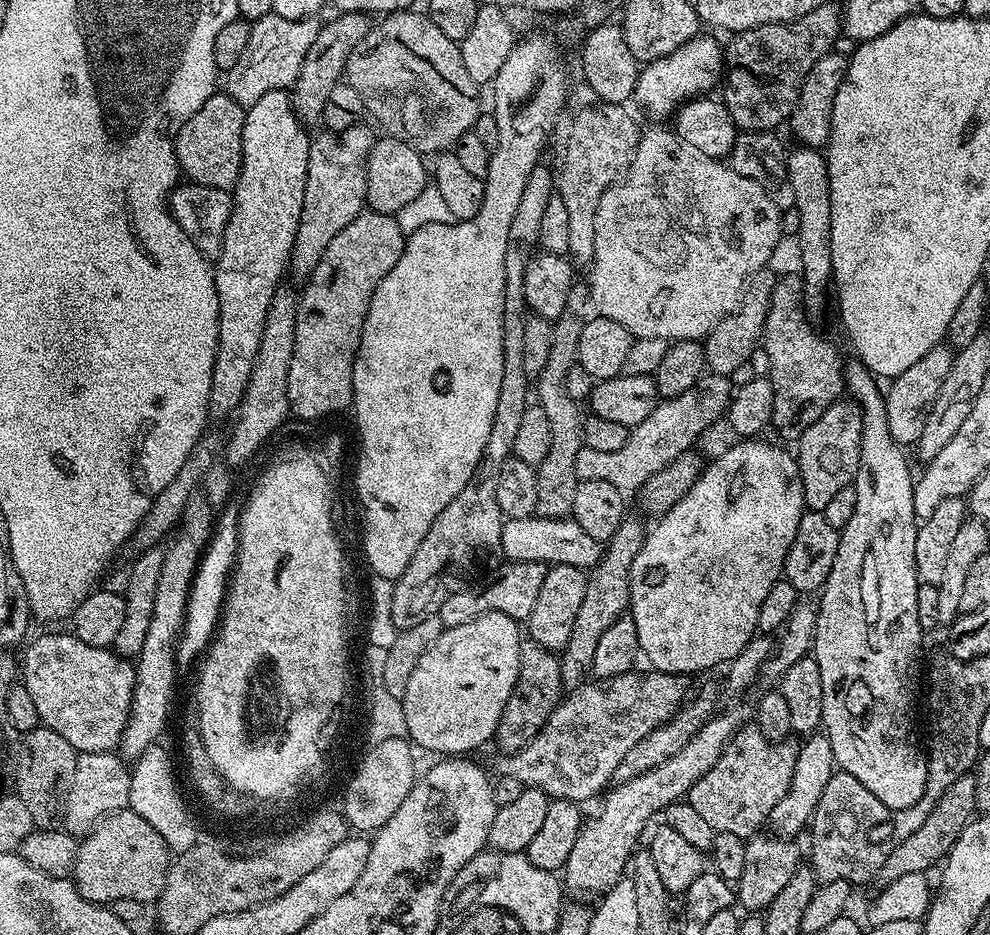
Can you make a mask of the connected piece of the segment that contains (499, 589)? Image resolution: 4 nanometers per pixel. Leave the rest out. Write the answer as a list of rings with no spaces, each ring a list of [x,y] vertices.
[[[500,562],[500,565],[485,578],[481,584],[473,588],[460,588],[452,592],[440,604],[438,615],[445,628],[462,626],[462,622],[470,622],[482,614],[497,612],[506,614],[518,622],[527,621],[530,610],[534,610],[534,602],[540,593],[542,582],[546,578],[549,565],[538,562]]]

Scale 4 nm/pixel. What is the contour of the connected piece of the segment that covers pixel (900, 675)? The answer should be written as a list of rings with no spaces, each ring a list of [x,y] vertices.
[[[849,359],[844,366],[844,387],[847,395],[856,401],[860,407],[862,418],[862,442],[860,443],[860,465],[854,481],[858,503],[854,505],[854,514],[850,522],[846,522],[844,528],[839,529],[840,541],[838,542],[838,554],[834,558],[834,566],[830,566],[830,578],[826,578],[824,587],[819,593],[820,604],[816,608],[816,639],[814,641],[814,655],[818,666],[822,670],[822,728],[830,738],[830,746],[834,750],[834,758],[839,771],[846,774],[854,774],[882,806],[886,806],[891,812],[906,810],[914,806],[922,798],[928,781],[928,758],[916,744],[912,744],[912,703],[916,700],[916,680],[912,677],[912,671],[916,668],[916,655],[920,652],[920,643],[926,636],[925,629],[918,622],[918,590],[920,589],[920,576],[916,572],[914,562],[914,542],[918,521],[914,510],[914,472],[904,457],[905,449],[898,442],[894,442],[892,427],[888,421],[888,402],[882,388],[879,388],[877,377],[868,371],[868,367],[860,363],[859,359]]]

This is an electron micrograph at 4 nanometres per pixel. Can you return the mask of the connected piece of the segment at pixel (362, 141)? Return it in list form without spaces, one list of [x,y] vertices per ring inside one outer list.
[[[361,122],[350,126],[341,132],[320,130],[317,136],[311,137],[308,145],[308,165],[306,166],[306,190],[302,198],[302,214],[298,222],[298,230],[292,247],[290,272],[300,278],[307,278],[318,266],[318,258],[326,254],[326,246],[330,246],[330,238],[338,234],[338,230],[346,230],[358,214],[366,208],[366,172],[364,167],[374,143],[374,135],[367,128],[367,123]]]

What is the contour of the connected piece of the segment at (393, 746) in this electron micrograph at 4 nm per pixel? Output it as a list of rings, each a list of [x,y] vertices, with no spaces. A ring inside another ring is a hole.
[[[390,738],[381,743],[355,770],[342,795],[342,811],[349,829],[360,834],[372,834],[382,827],[406,800],[416,781],[414,748],[406,738]]]

